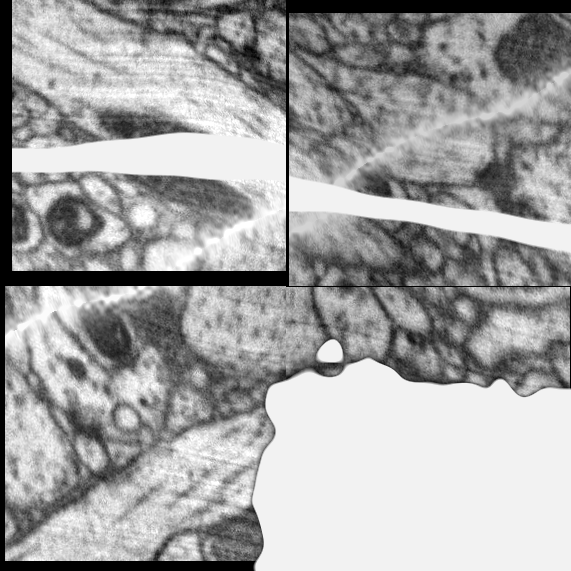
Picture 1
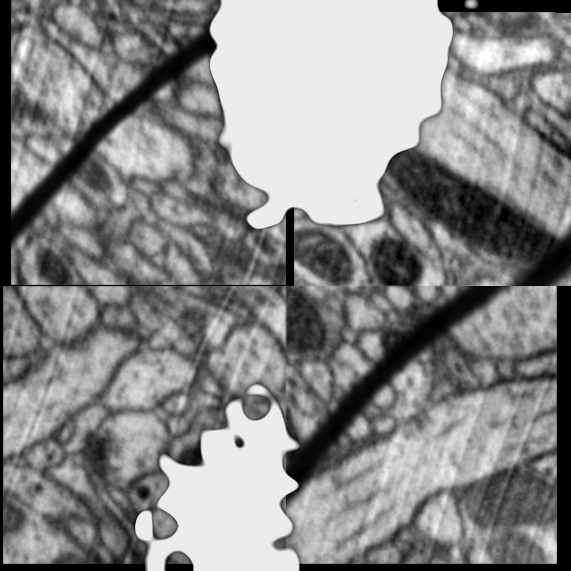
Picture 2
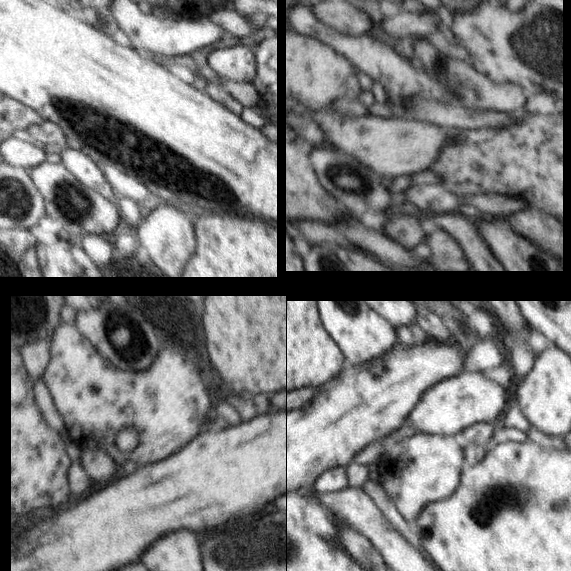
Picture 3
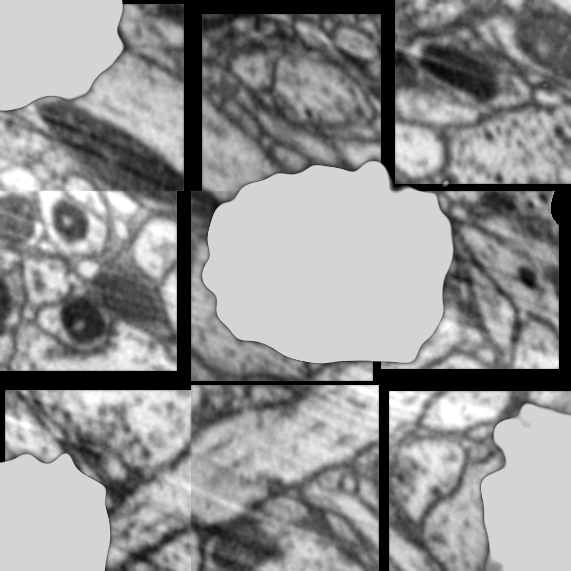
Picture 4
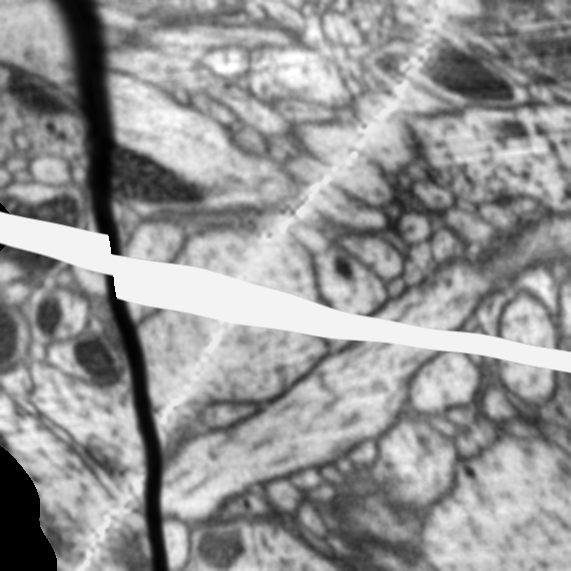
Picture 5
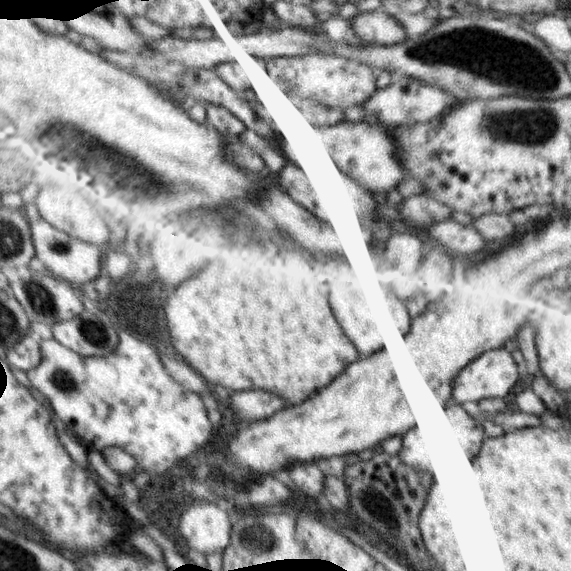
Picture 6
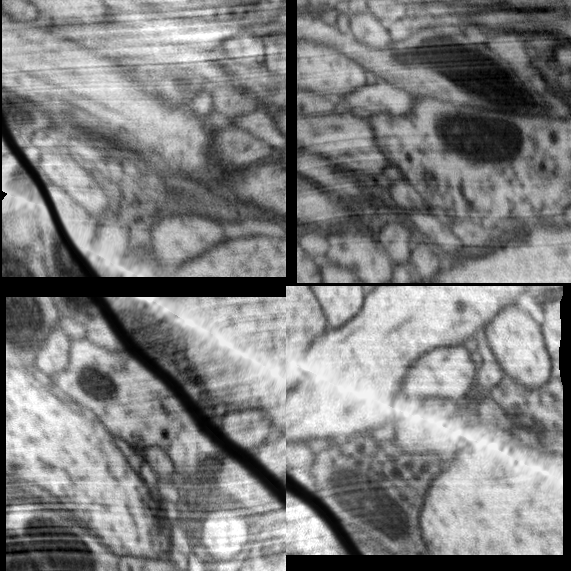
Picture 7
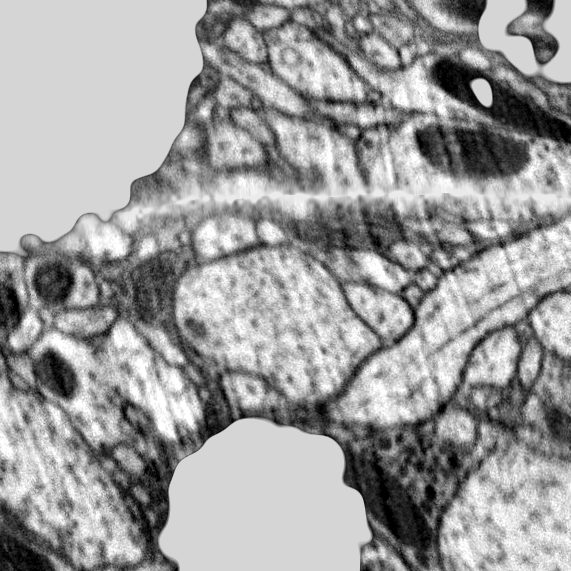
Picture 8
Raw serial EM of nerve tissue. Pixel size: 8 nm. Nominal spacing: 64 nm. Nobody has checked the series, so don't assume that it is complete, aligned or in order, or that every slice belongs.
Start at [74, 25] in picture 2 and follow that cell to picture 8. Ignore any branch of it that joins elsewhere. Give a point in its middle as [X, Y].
[378, 52]

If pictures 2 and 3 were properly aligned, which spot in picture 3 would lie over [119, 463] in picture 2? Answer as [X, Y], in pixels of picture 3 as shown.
[409, 489]

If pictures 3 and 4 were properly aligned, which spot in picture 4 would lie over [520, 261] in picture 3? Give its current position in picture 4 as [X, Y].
[510, 271]

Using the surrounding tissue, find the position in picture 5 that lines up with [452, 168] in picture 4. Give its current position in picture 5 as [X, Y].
[439, 161]

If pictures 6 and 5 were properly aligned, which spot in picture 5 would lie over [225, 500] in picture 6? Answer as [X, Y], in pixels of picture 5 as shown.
[190, 510]

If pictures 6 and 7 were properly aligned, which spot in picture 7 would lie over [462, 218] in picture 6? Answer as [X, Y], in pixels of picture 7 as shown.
[448, 218]

